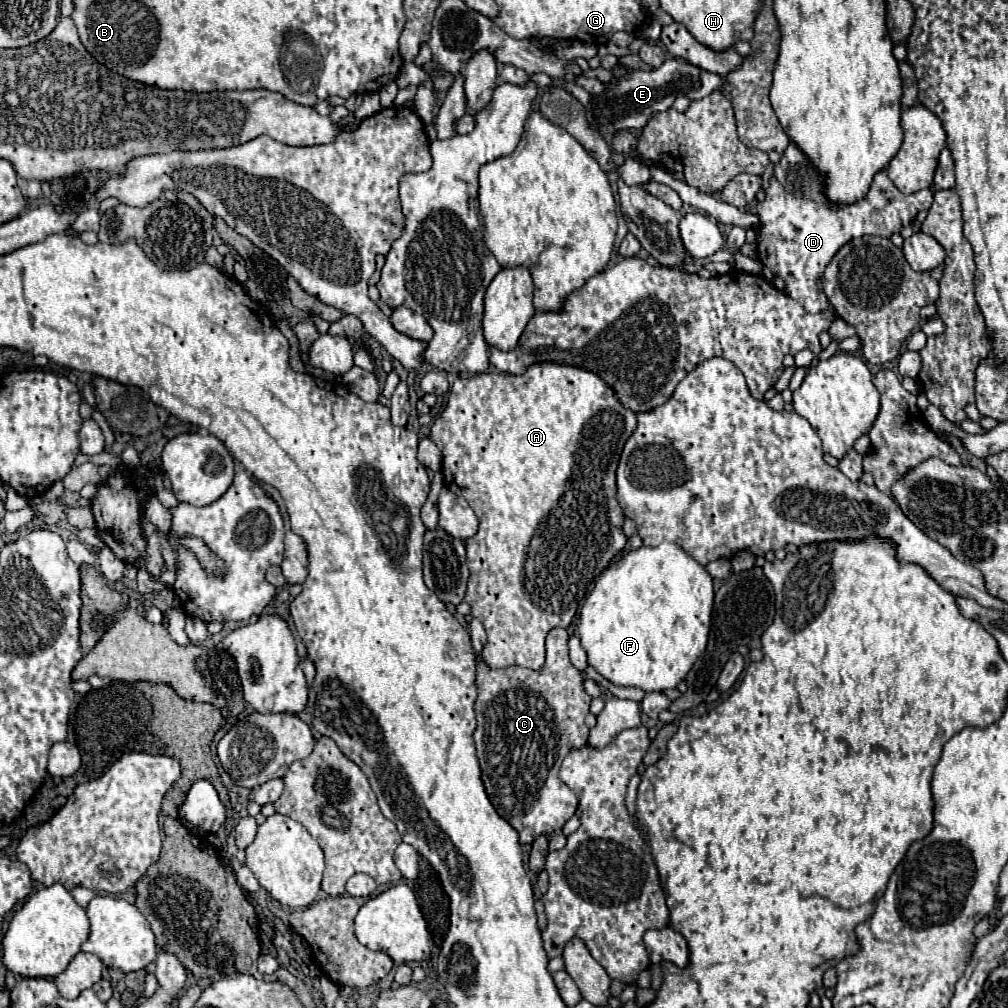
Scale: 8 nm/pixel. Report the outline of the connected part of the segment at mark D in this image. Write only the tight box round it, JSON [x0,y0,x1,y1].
[747,143,933,313]

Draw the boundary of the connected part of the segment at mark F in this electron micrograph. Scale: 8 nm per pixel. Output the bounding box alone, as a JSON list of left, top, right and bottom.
[577,543,713,693]

